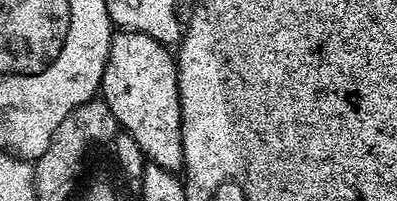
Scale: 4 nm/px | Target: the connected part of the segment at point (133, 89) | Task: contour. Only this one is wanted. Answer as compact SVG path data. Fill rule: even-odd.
M123 29L110 38L108 59L102 76L101 100L108 103L121 132L132 135L152 165L178 173L184 163L182 116L175 54L150 35Z

